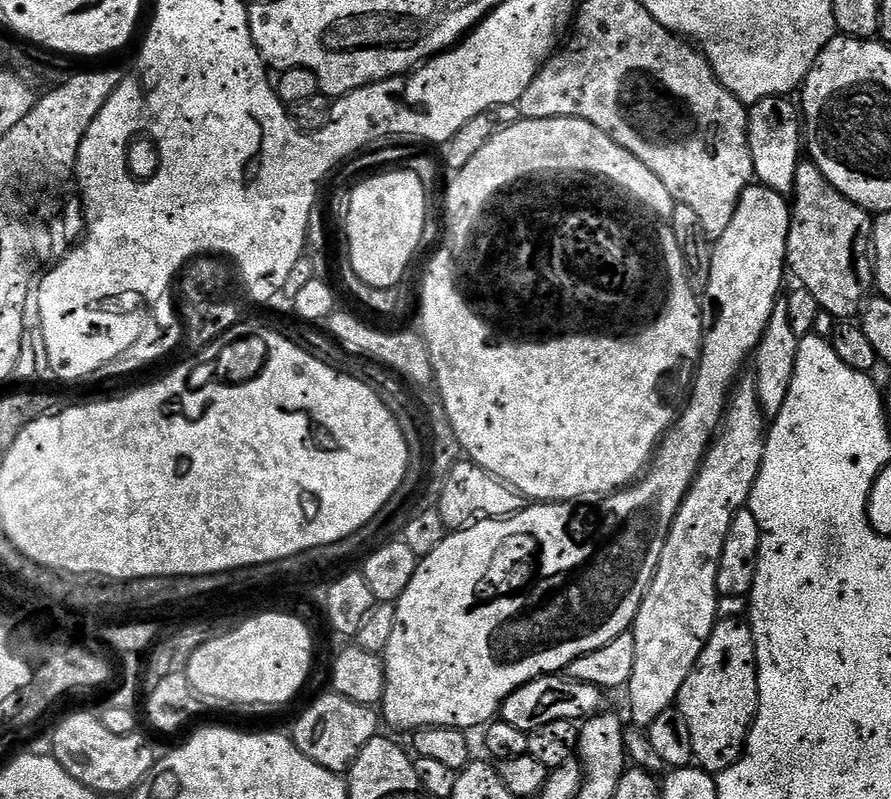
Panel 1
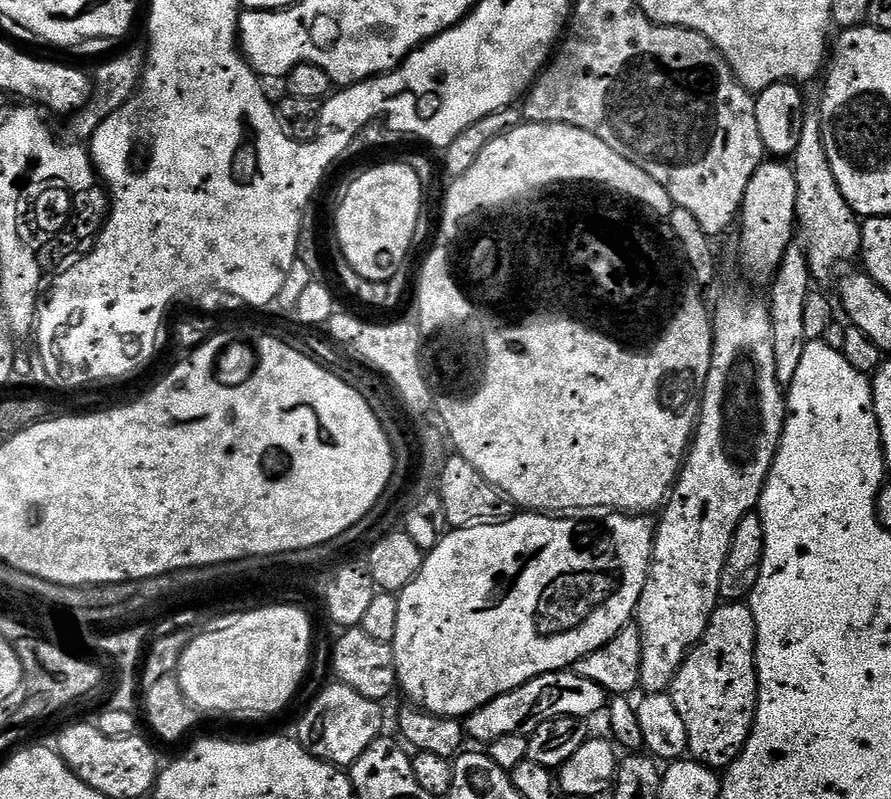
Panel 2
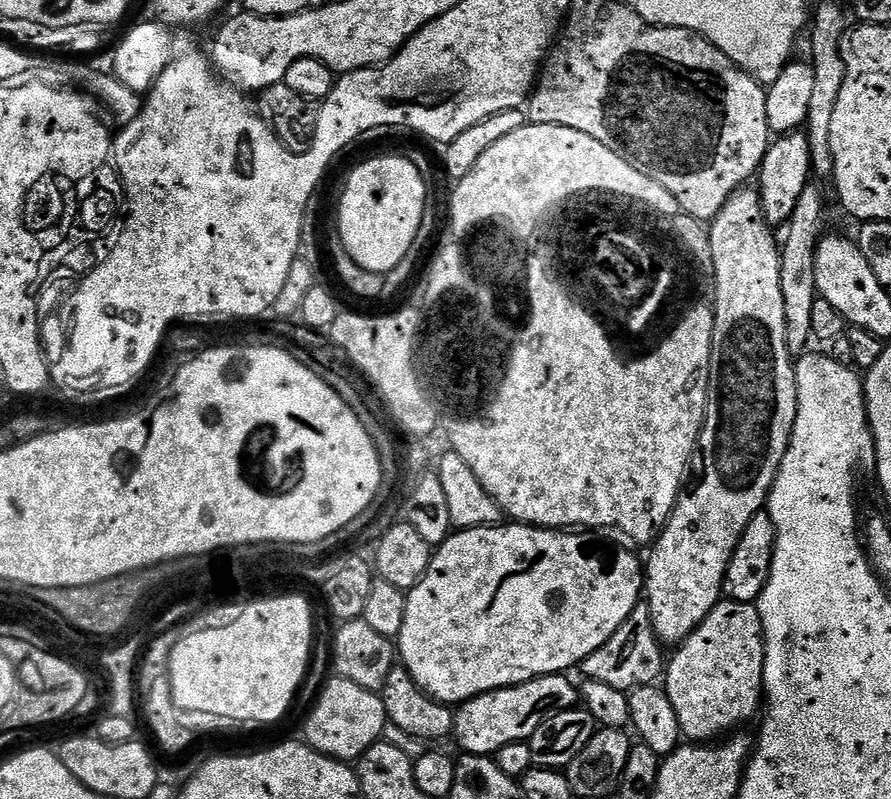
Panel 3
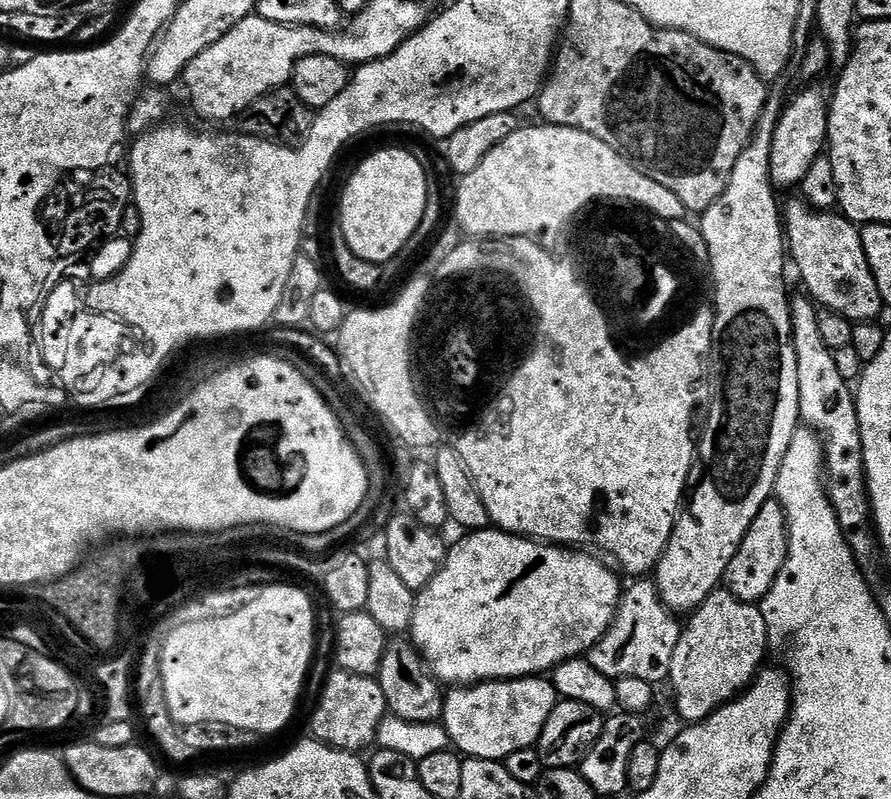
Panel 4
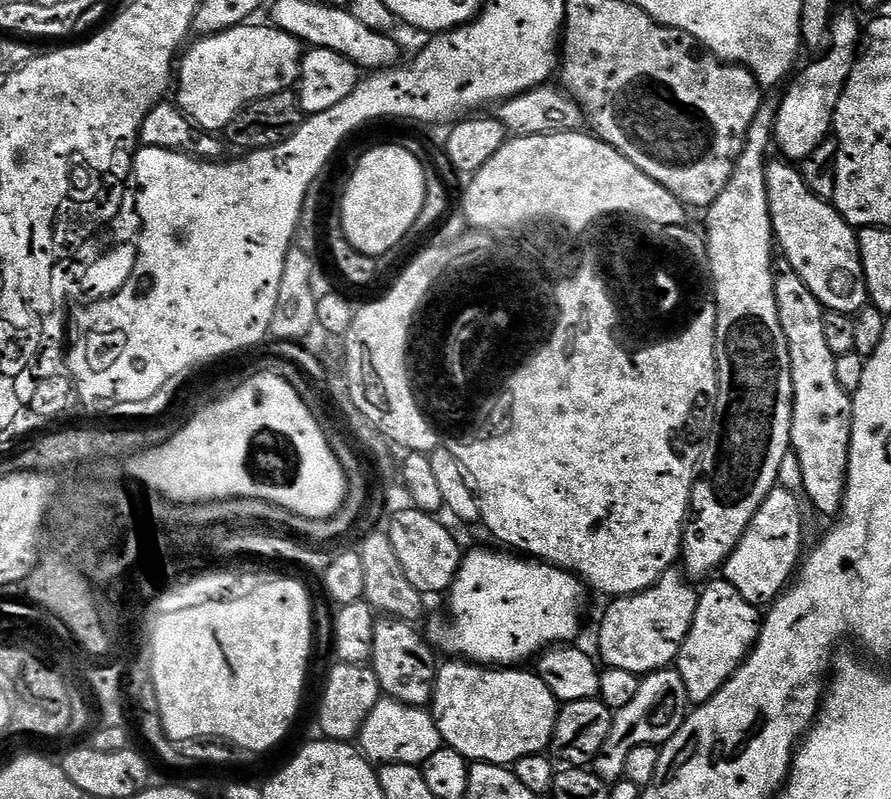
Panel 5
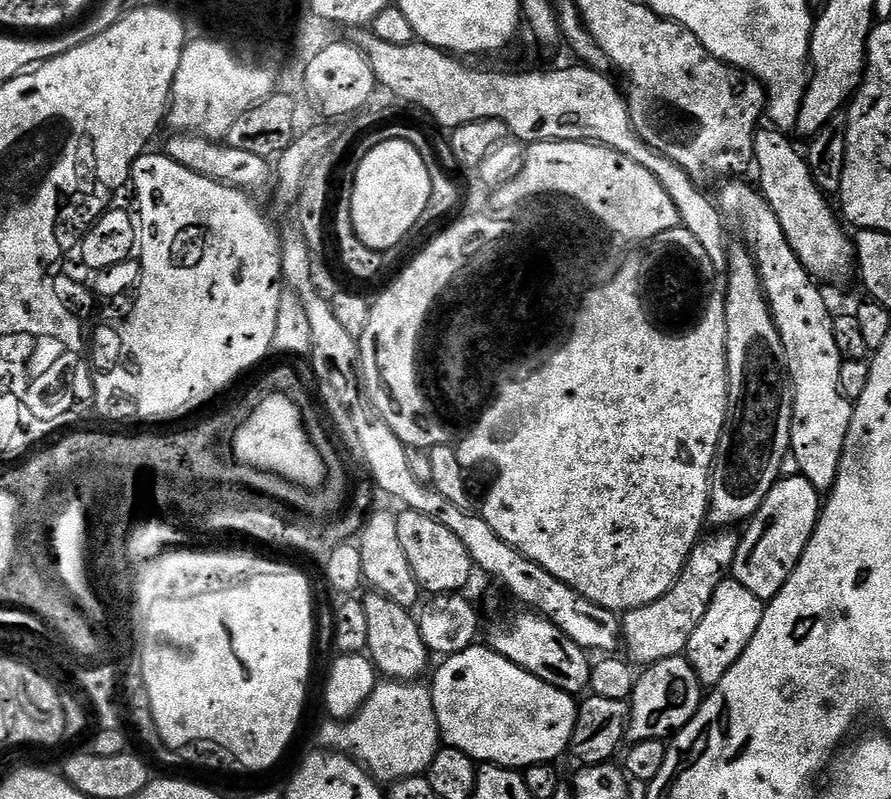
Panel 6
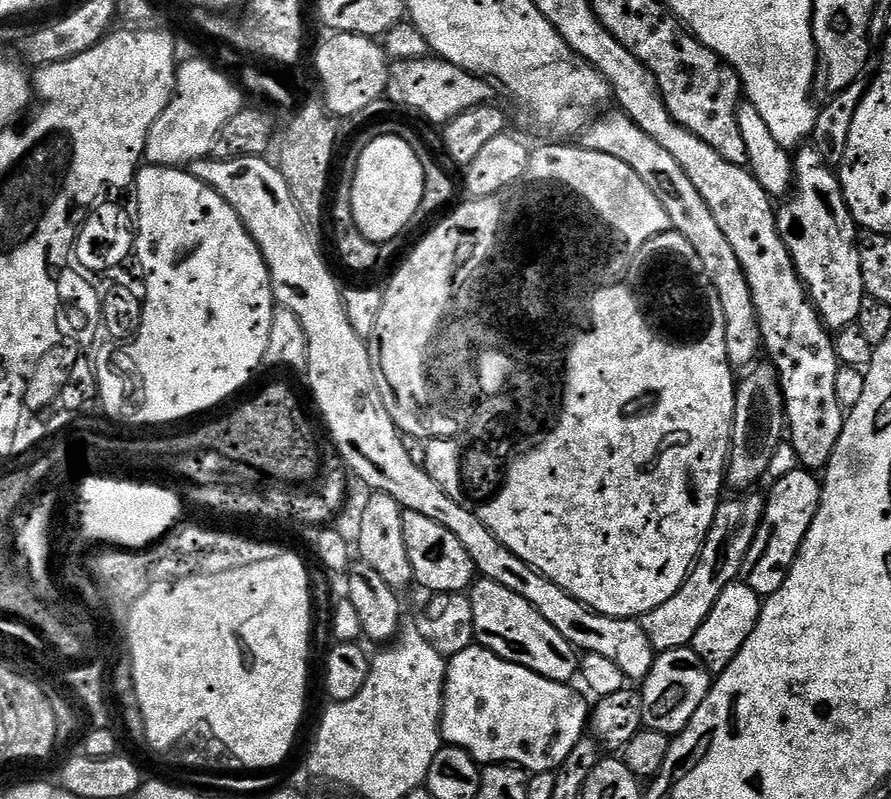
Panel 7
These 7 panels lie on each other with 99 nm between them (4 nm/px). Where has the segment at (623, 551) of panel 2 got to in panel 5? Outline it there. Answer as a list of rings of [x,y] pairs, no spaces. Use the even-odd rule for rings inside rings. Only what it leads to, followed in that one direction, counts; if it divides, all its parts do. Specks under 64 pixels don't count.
[[[480,548],[477,552],[472,552],[463,557],[460,561],[460,569],[456,575],[455,582],[446,593],[448,599],[448,612],[452,615],[452,621],[444,624],[441,628],[436,628],[432,632],[431,639],[438,645],[441,653],[449,652],[447,655],[452,658],[469,661],[473,664],[482,664],[485,666],[520,666],[523,660],[531,661],[541,650],[547,650],[553,646],[564,646],[572,640],[580,632],[580,615],[584,612],[584,592],[586,593],[586,585],[575,572],[568,572],[565,568],[557,568],[555,564],[545,564],[535,558],[525,558],[520,554],[513,554],[508,550],[500,550],[504,552],[491,552],[488,548]]]

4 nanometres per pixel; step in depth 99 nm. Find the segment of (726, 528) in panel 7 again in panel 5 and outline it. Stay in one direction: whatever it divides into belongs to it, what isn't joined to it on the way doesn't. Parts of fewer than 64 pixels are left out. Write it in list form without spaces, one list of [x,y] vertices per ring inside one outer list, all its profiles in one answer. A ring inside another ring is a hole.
[[[683,567],[667,568],[654,586],[633,596],[618,596],[600,620],[600,656],[604,668],[630,670],[641,678],[675,665],[688,637],[700,592],[688,584],[690,577]],[[604,659],[604,662],[603,660]]]

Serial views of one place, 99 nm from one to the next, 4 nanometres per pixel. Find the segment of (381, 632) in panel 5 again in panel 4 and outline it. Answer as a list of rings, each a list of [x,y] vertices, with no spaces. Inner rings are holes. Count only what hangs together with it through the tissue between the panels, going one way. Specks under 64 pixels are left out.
[[[396,638],[389,643],[382,658],[378,679],[382,686],[382,694],[386,694],[389,713],[402,718],[402,722],[435,724],[443,717],[445,689],[441,681],[432,675],[427,662],[424,661],[424,655],[407,639]]]

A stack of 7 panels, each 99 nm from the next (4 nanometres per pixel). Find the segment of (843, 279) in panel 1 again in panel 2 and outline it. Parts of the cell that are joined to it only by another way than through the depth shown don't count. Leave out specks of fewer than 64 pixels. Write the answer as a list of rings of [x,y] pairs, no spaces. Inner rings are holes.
[[[812,98],[805,103],[802,138],[798,138],[798,146],[792,151],[790,163],[796,173],[798,186],[798,236],[808,259],[810,274],[813,281],[828,280],[843,264],[848,264],[860,256],[861,221],[856,211],[846,202],[846,198],[842,198],[842,190],[838,190],[834,170],[830,170],[830,158],[826,158],[826,146],[822,142],[819,99]]]

